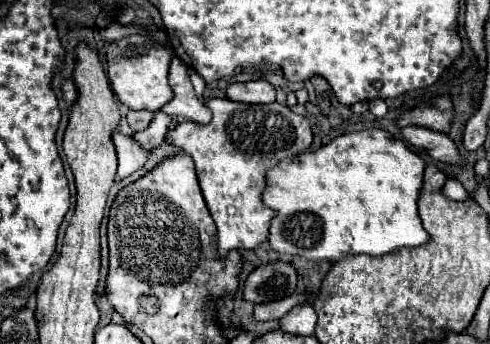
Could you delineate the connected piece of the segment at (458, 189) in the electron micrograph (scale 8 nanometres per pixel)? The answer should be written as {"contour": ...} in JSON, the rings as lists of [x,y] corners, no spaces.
{"contour":[[[452,178],[442,186],[442,194],[446,198],[456,198],[456,200],[466,200],[468,198],[468,192],[464,190],[464,186],[458,180],[452,180]]]}

